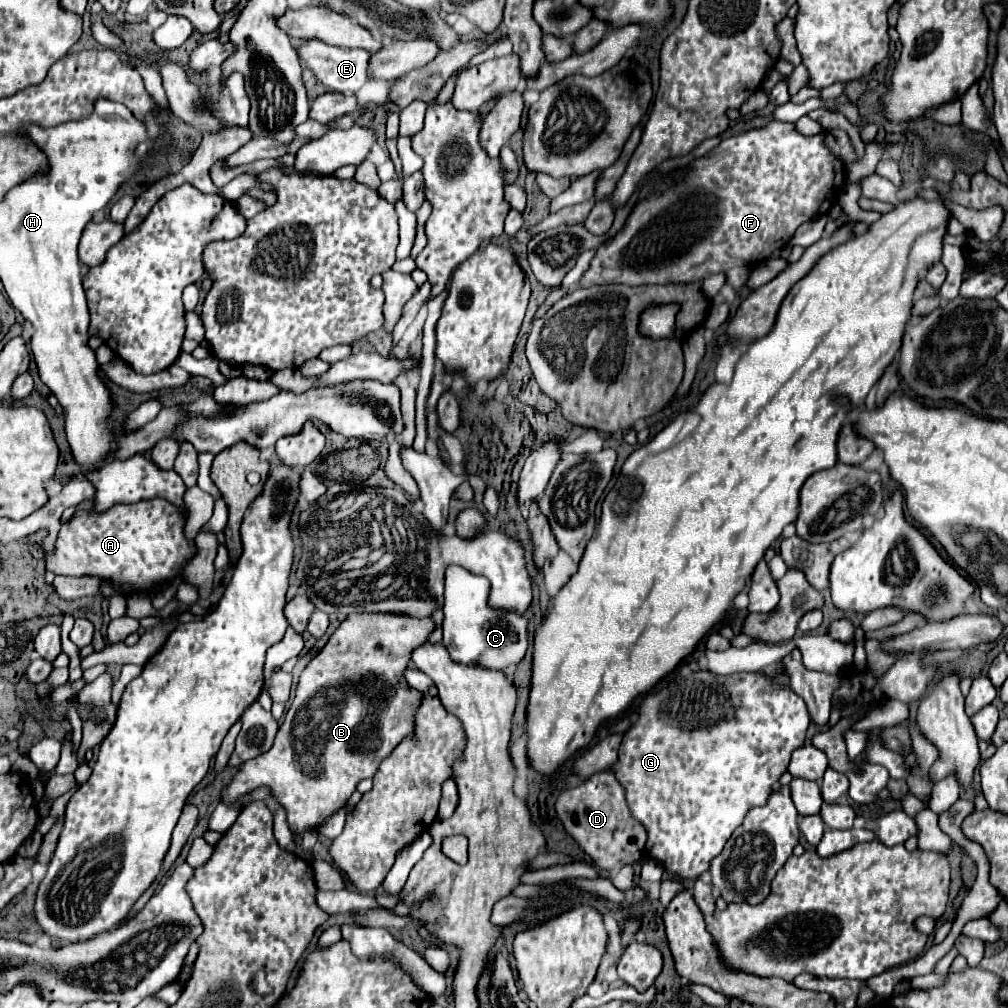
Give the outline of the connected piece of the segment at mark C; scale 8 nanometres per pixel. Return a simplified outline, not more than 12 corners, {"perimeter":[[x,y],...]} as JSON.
{"perimeter":[[445,573],[443,643],[457,663],[505,669],[529,647],[527,619],[493,611],[489,583]]}

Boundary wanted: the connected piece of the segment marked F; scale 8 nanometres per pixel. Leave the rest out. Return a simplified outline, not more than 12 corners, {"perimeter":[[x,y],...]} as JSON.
{"perimeter":[[825,135],[723,139],[581,279],[739,289],[845,189]]}

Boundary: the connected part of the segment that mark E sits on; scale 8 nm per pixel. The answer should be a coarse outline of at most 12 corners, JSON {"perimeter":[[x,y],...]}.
{"perimeter":[[319,39],[299,61],[331,91],[353,95],[369,79],[371,53]]}

